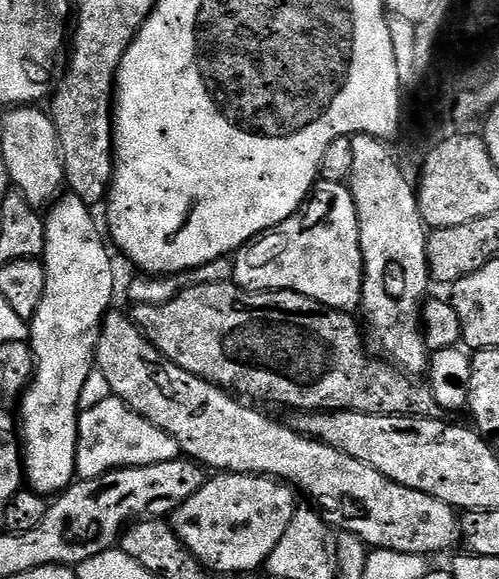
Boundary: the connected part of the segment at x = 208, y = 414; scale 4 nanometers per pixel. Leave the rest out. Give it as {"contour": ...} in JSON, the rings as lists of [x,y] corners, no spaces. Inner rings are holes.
{"contour":[[[117,308],[107,310],[105,318],[102,320],[102,326],[98,330],[98,343],[94,349],[94,360],[96,368],[104,374],[108,380],[111,389],[111,395],[118,398],[124,404],[128,404],[140,416],[144,416],[144,420],[148,420],[152,424],[156,424],[156,428],[160,428],[164,432],[168,432],[168,436],[172,436],[172,440],[176,440],[179,451],[187,459],[193,460],[203,467],[209,468],[214,472],[225,472],[228,474],[264,474],[267,478],[276,478],[289,484],[295,491],[307,494],[311,498],[313,505],[319,511],[331,514],[338,521],[339,531],[351,534],[365,542],[367,547],[374,550],[391,550],[392,552],[408,552],[409,554],[420,554],[423,556],[431,556],[430,554],[438,554],[441,550],[449,548],[453,542],[457,543],[460,538],[460,518],[453,506],[444,504],[444,500],[436,500],[432,496],[428,496],[424,492],[416,492],[416,488],[404,488],[404,484],[396,484],[396,480],[388,480],[388,476],[384,476],[384,472],[376,472],[376,468],[368,468],[368,464],[364,464],[364,460],[356,460],[356,456],[348,456],[344,452],[340,452],[336,448],[332,448],[323,442],[317,442],[315,438],[308,438],[305,434],[297,434],[289,425],[286,426],[282,422],[277,422],[274,418],[269,418],[266,414],[261,414],[258,410],[253,410],[245,401],[239,400],[233,393],[227,392],[223,387],[216,386],[214,383],[197,378],[192,372],[188,372],[184,368],[180,368],[176,364],[172,364],[165,358],[150,341],[142,335],[142,330],[134,323],[133,317],[129,313],[126,314]]]}

